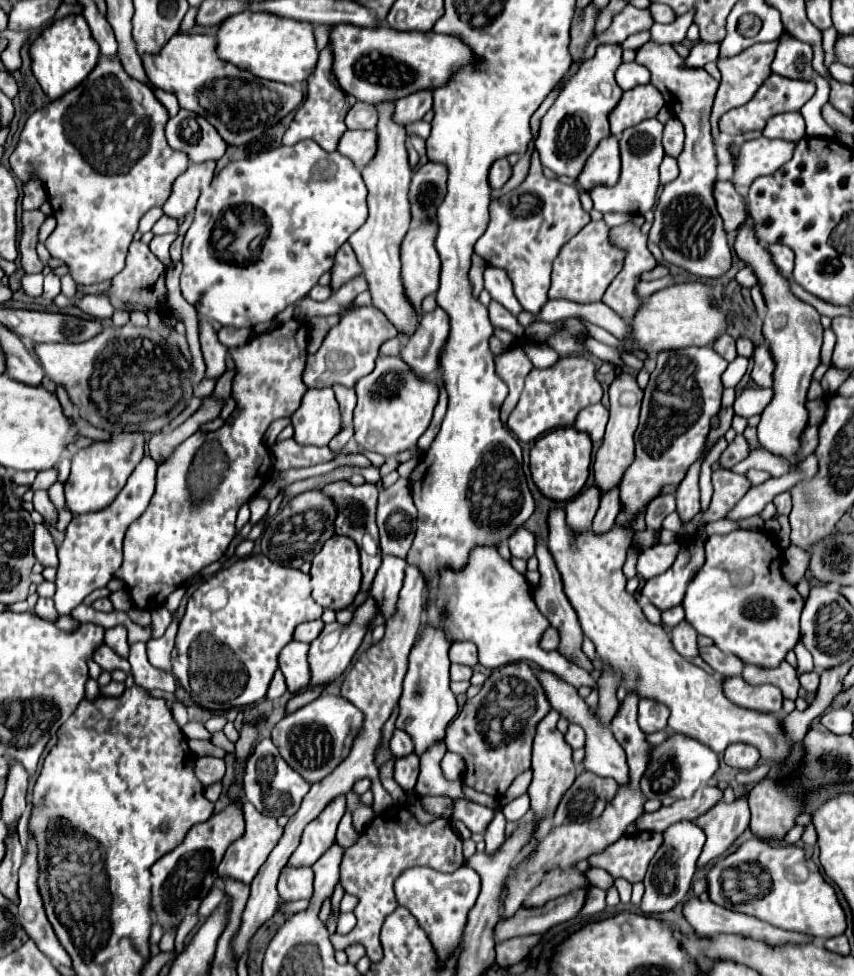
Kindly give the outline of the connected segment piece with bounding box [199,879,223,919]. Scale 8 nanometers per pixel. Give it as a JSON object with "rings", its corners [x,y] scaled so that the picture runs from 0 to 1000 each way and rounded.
{"rings":[[[254,901],[254,903],[252,903],[249,913],[245,913],[245,917],[240,919],[240,923],[235,925],[233,940],[235,940],[235,942],[242,942],[242,940],[254,931],[254,927],[256,927],[259,923],[261,923],[261,913],[259,913],[259,903]]]}

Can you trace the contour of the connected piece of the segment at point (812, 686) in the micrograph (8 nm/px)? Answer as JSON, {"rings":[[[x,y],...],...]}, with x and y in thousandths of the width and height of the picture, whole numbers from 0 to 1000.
{"rings":[[[957,688],[938,690],[938,692],[936,692],[936,700],[938,700],[940,706],[954,710],[954,708],[957,708],[957,702],[959,702],[959,690],[957,690]]]}

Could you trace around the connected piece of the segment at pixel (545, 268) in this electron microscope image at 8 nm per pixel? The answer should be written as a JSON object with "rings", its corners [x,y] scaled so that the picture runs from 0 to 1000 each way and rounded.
{"rings":[[[626,167],[619,171],[615,185],[605,194],[582,206],[575,206],[573,218],[575,226],[566,243],[559,245],[556,259],[573,267],[573,272],[591,276],[612,317],[629,323],[641,308],[645,292],[643,282],[650,263],[657,253],[692,226],[690,218],[680,212],[678,196],[669,190],[641,183],[633,167]]]}

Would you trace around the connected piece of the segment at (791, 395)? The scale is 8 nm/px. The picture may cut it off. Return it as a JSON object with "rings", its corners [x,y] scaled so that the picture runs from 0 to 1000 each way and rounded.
{"rings":[[[879,222],[861,237],[858,255],[863,263],[877,272],[891,292],[891,300],[898,313],[898,323],[893,329],[893,345],[900,353],[900,360],[907,370],[905,380],[905,409],[891,423],[891,431],[886,435],[886,450],[893,460],[900,464],[917,468],[924,472],[924,481],[936,481],[936,462],[938,462],[938,446],[943,444],[945,431],[947,431],[947,419],[945,419],[945,401],[952,388],[952,380],[959,376],[961,366],[961,351],[964,351],[964,335],[959,329],[959,321],[952,313],[933,306],[926,298],[926,288],[910,276],[905,269],[903,259],[898,257],[898,251],[886,243],[884,228]]]}

